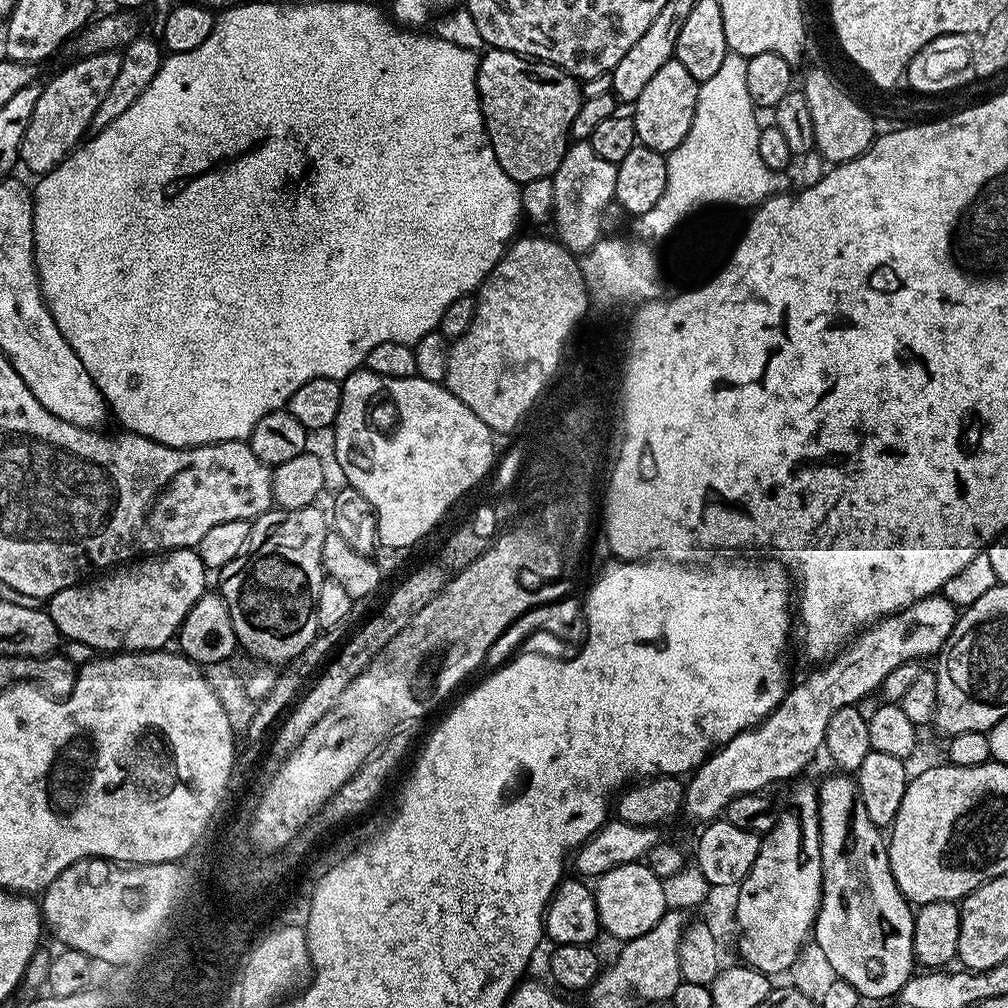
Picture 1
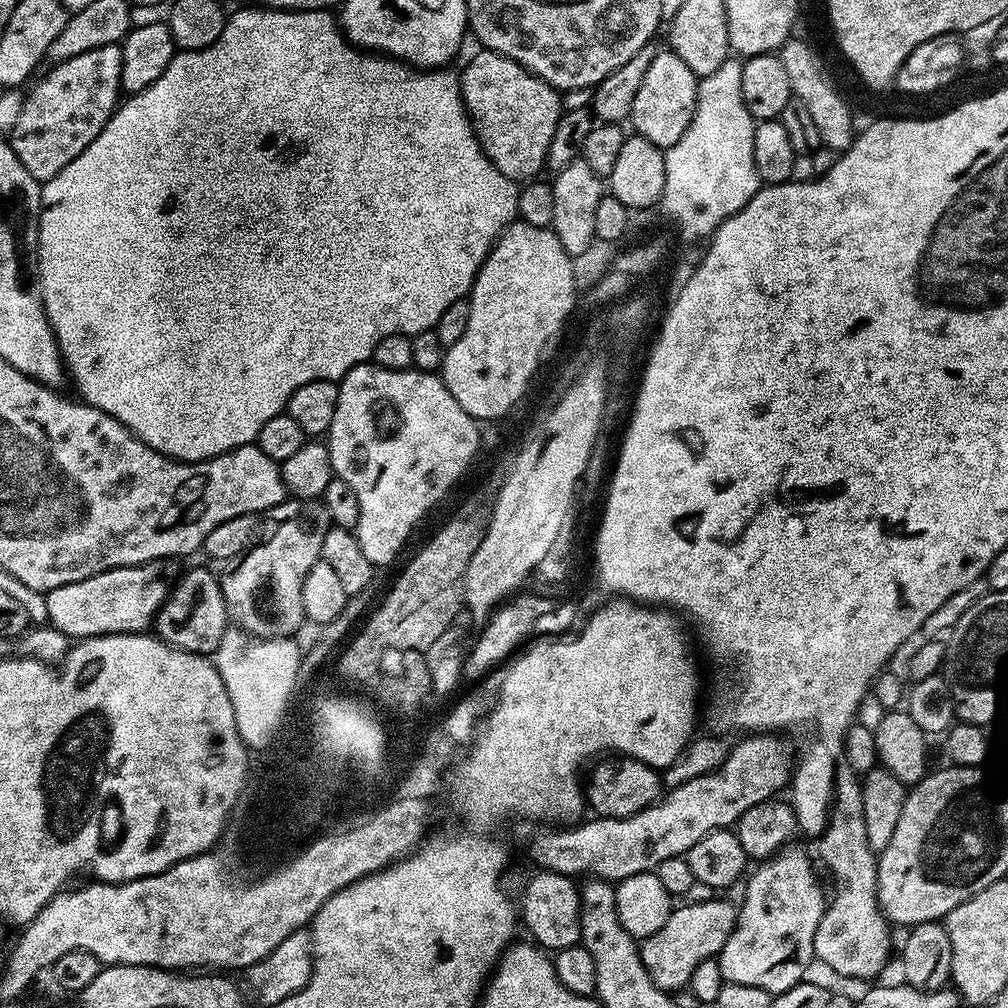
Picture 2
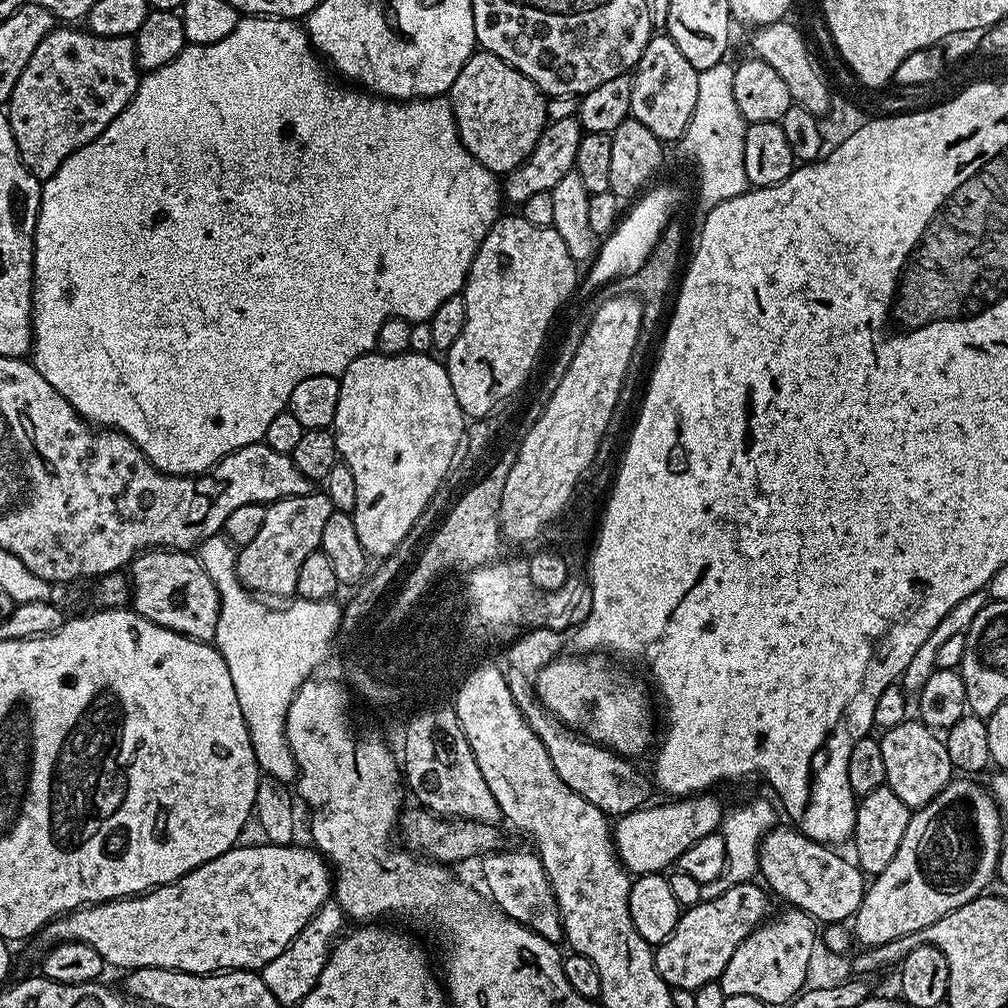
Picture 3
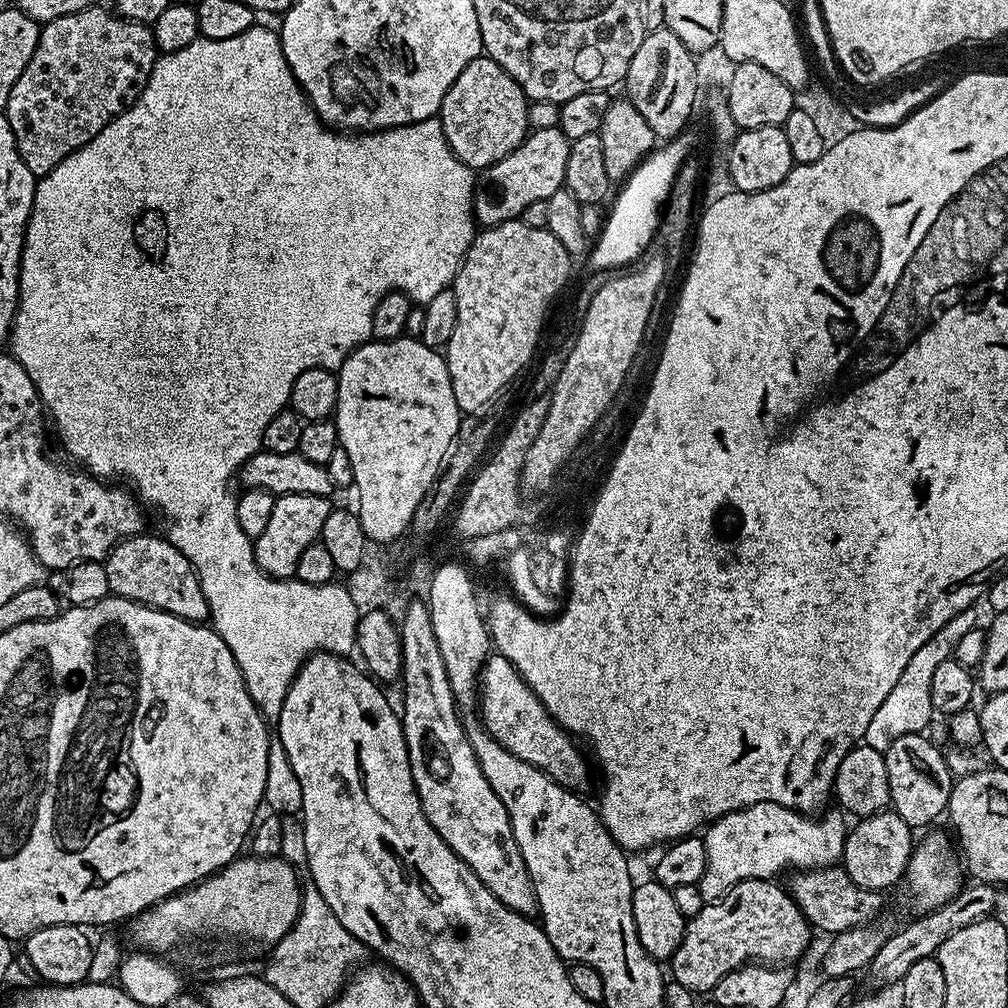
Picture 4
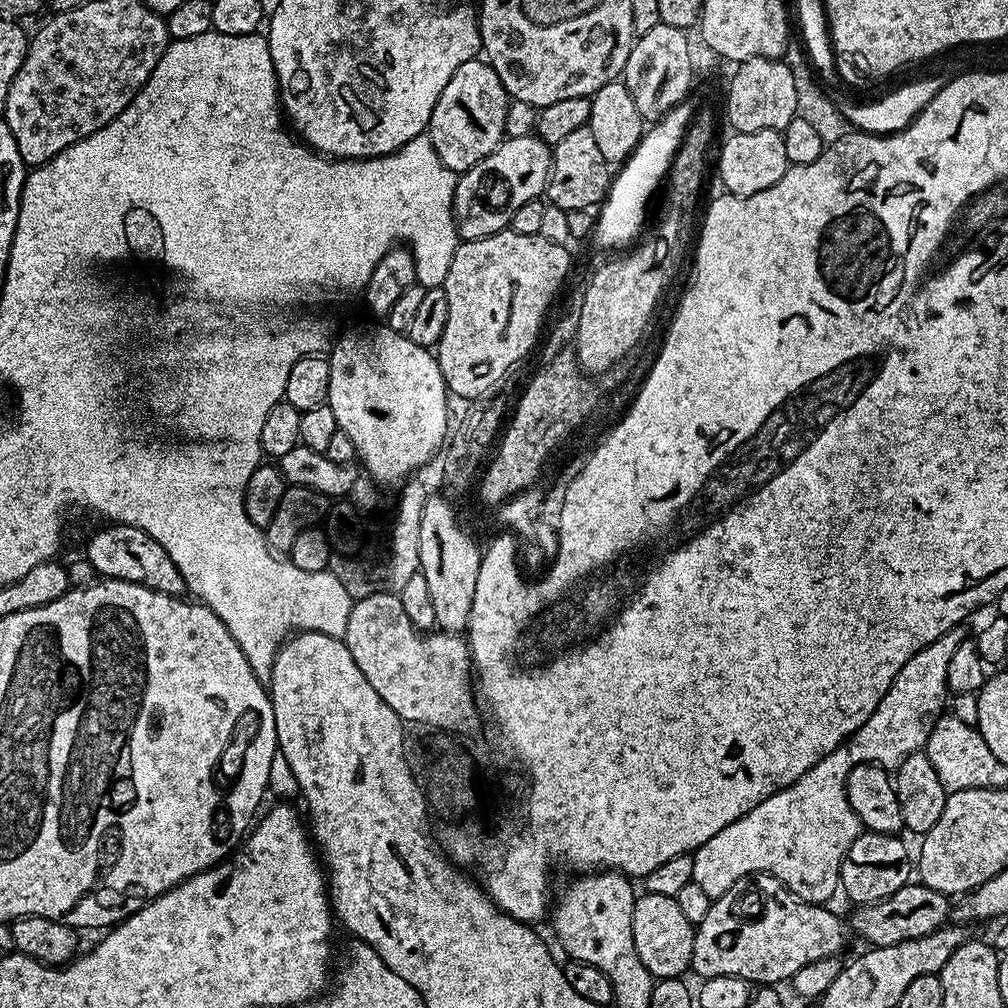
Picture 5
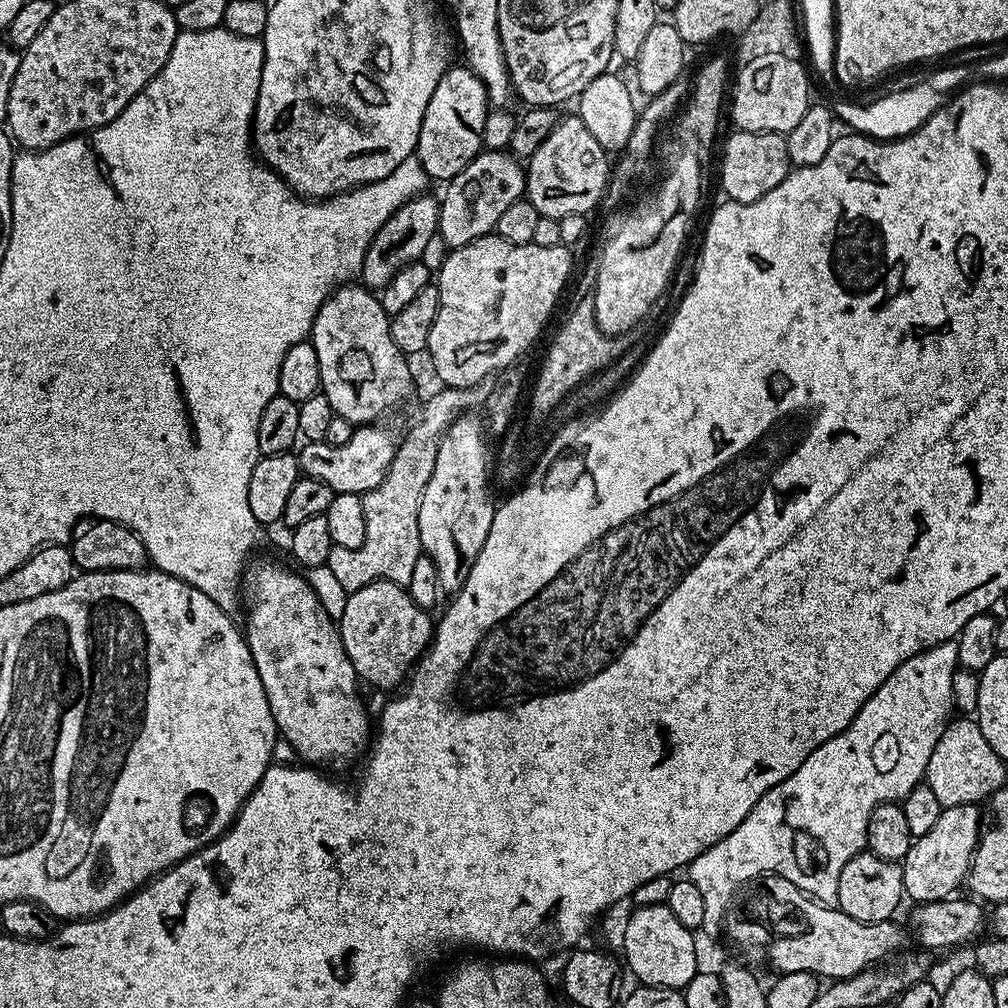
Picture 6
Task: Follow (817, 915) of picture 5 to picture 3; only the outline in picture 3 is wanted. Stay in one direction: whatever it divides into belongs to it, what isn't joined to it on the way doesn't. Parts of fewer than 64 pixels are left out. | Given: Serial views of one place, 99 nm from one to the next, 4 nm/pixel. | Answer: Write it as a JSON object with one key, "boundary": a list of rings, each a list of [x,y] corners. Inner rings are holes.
{"boundary":[[[735,884],[718,898],[701,900],[699,904],[685,907],[681,911],[680,920],[674,926],[670,938],[654,948],[656,969],[669,988],[695,992],[697,988],[719,981],[720,975],[726,970],[726,962],[734,958],[734,950],[738,950],[744,939],[755,928],[759,928],[769,915],[769,893],[757,884]]]}

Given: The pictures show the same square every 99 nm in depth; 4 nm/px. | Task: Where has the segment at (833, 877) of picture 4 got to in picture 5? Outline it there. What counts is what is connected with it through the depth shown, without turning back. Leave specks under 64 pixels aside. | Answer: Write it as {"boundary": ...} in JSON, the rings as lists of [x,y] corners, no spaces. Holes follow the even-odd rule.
{"boundary":[[[909,882],[902,886],[890,898],[877,904],[862,904],[855,909],[850,920],[850,928],[857,932],[869,945],[881,948],[894,946],[898,942],[906,942],[914,938],[922,938],[934,930],[945,926],[950,916],[949,897],[938,890],[930,890],[919,882]]]}

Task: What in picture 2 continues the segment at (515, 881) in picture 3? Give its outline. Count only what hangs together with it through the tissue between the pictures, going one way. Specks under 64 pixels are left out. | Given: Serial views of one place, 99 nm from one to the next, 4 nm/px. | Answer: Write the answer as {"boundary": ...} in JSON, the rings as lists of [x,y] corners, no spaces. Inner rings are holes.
{"boundary":[[[537,871],[537,876],[528,880],[524,893],[518,899],[518,912],[522,924],[528,927],[533,941],[545,950],[558,953],[581,943],[580,938],[580,888],[571,876],[563,876],[557,872]]]}

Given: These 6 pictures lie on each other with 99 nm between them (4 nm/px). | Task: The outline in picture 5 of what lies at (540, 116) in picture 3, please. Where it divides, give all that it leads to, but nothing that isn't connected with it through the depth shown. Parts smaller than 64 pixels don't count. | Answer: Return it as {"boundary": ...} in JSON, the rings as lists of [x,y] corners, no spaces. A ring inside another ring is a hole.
{"boundary":[[[487,59],[462,62],[462,66],[454,70],[454,78],[446,82],[442,98],[434,102],[434,114],[430,114],[426,129],[434,150],[438,150],[438,158],[451,172],[459,174],[470,170],[470,166],[482,162],[482,158],[486,158],[486,154],[490,154],[505,139],[508,104],[510,97],[502,86],[502,78],[498,78]]]}

